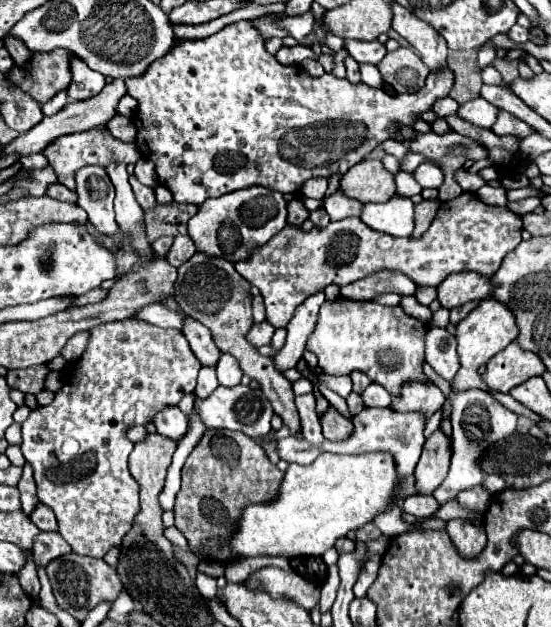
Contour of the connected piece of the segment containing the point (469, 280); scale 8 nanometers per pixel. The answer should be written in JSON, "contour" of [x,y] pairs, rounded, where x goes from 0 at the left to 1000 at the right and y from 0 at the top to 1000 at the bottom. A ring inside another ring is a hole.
{"contour":[[[851,434],[815,437],[793,456],[793,478],[800,482],[804,491],[815,494],[851,478],[880,478],[887,469],[891,469],[887,443],[877,443],[869,437],[851,437]]]}

